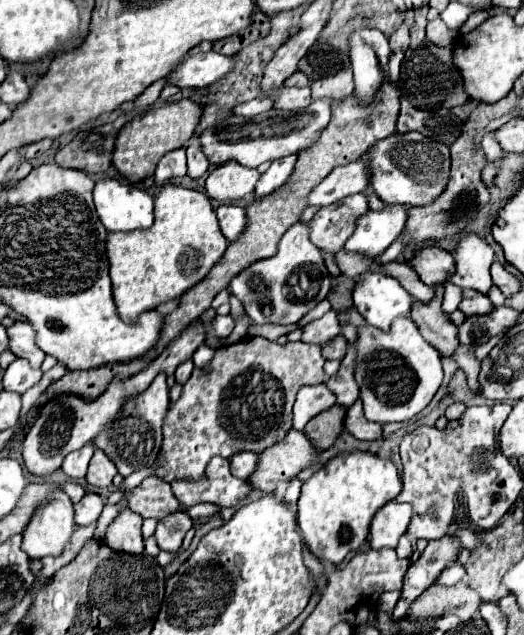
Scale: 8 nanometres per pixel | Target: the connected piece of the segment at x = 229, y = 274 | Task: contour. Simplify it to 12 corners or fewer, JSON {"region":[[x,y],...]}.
{"region":[[388,80],[368,112],[334,100],[332,120],[288,184],[246,208],[248,228],[168,314],[160,354],[280,238],[332,172],[396,132]]}

